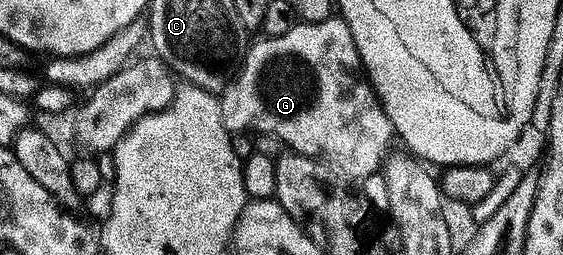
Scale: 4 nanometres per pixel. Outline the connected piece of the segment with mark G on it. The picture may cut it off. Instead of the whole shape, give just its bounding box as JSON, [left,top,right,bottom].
[222,18,397,182]

